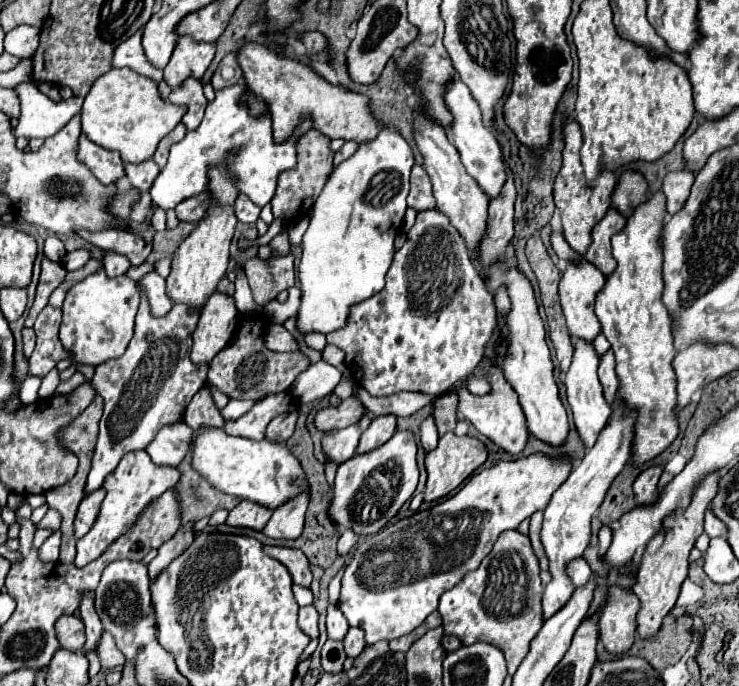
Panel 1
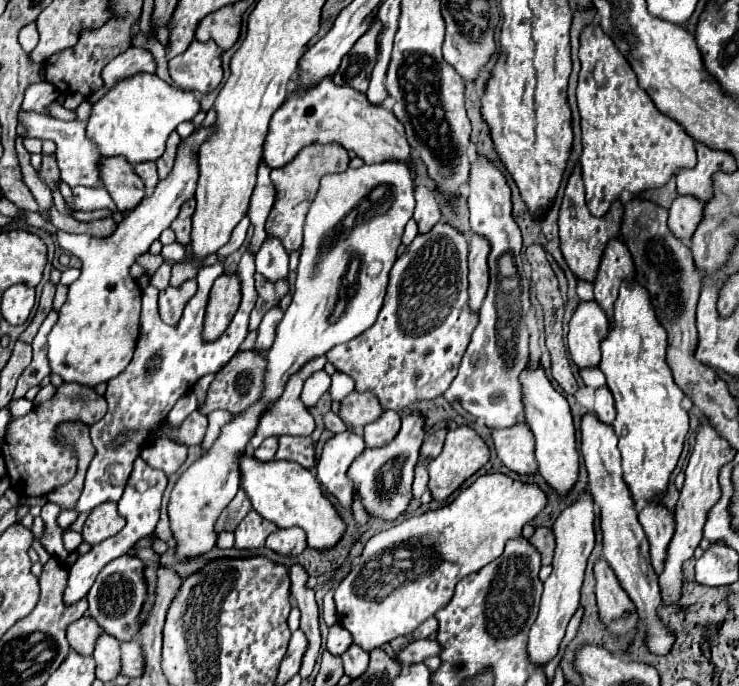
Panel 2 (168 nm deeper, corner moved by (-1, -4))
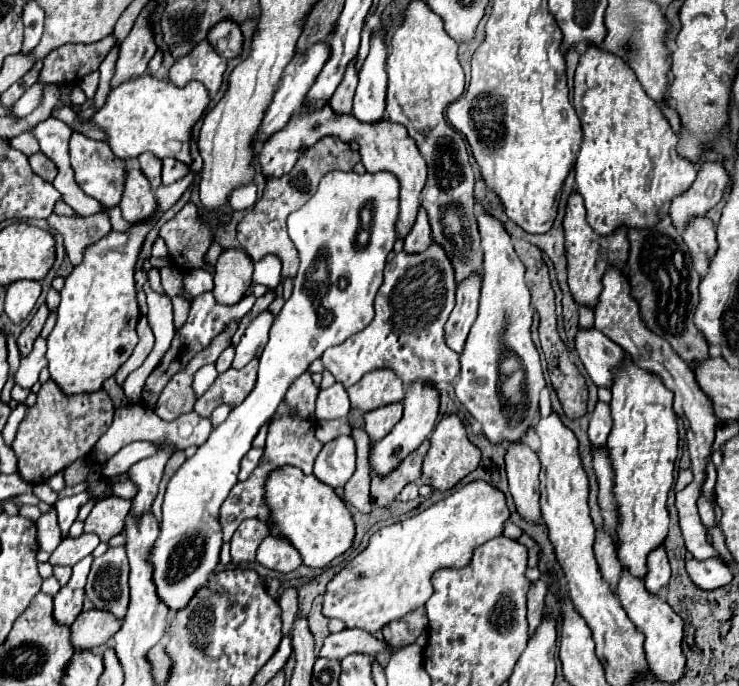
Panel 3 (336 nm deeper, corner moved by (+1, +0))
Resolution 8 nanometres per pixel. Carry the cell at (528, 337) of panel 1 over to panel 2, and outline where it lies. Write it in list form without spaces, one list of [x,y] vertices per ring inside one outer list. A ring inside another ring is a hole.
[[[537,364],[535,368],[527,366],[521,376],[521,390],[523,390],[523,408],[525,408],[525,420],[531,426],[531,432],[535,436],[535,458],[539,462],[539,472],[547,480],[549,486],[553,486],[561,496],[571,490],[571,486],[577,480],[579,474],[579,454],[575,448],[575,428],[569,404],[565,396],[561,396],[551,380],[545,374],[545,368]]]

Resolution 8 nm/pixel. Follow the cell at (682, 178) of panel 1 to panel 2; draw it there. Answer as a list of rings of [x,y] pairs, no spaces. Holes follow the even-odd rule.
[[[679,194],[669,208],[669,228],[685,244],[691,242],[691,236],[701,220],[701,210],[701,200],[691,194]]]

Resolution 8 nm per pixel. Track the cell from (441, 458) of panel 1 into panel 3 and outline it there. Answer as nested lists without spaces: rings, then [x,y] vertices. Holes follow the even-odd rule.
[[[447,414],[439,420],[439,424],[435,426],[431,438],[429,438],[431,446],[423,458],[423,476],[421,476],[421,484],[429,484],[433,490],[445,492],[451,490],[459,480],[463,480],[467,474],[471,474],[481,460],[481,452],[479,448],[475,448],[475,444],[467,438],[465,426],[459,420],[457,414]]]

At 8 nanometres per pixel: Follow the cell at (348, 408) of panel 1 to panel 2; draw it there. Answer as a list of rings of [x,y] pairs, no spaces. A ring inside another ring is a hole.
[[[353,392],[351,396],[347,396],[343,400],[343,406],[339,410],[339,418],[345,422],[347,428],[353,428],[357,432],[363,430],[365,424],[377,420],[381,416],[381,408],[379,402],[375,400],[375,396],[371,396],[371,392]]]

